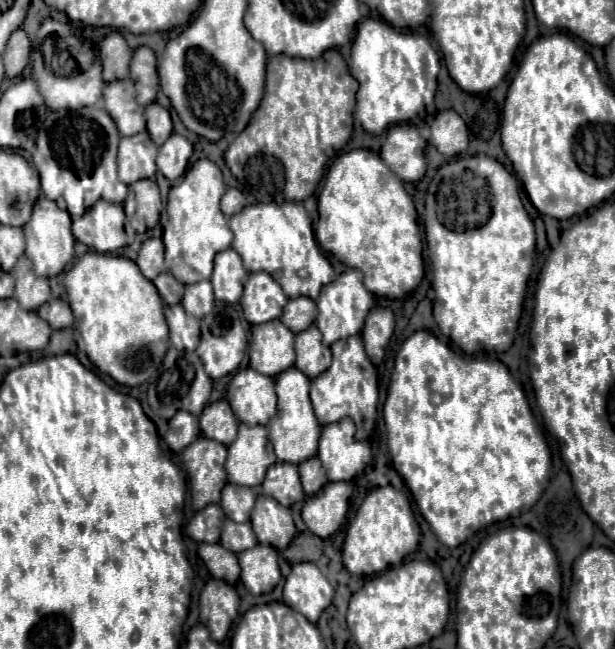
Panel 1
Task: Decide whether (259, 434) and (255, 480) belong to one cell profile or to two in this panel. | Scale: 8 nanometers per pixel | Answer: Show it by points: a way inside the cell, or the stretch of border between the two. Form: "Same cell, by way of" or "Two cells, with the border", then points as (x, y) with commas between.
Same cell, by way of (253, 465), (253, 480)

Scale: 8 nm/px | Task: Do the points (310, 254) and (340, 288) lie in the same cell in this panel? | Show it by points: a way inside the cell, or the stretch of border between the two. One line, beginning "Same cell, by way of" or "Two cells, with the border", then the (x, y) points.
Two cells, with the border (315, 301), (319, 298), (321, 289), (323, 289), (323, 287), (325, 285), (328, 285), (330, 282), (333, 282), (337, 278), (337, 276)

